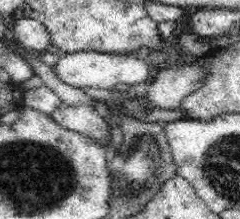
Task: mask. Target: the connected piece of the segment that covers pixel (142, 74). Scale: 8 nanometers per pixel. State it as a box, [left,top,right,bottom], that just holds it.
[52,49,149,91]

